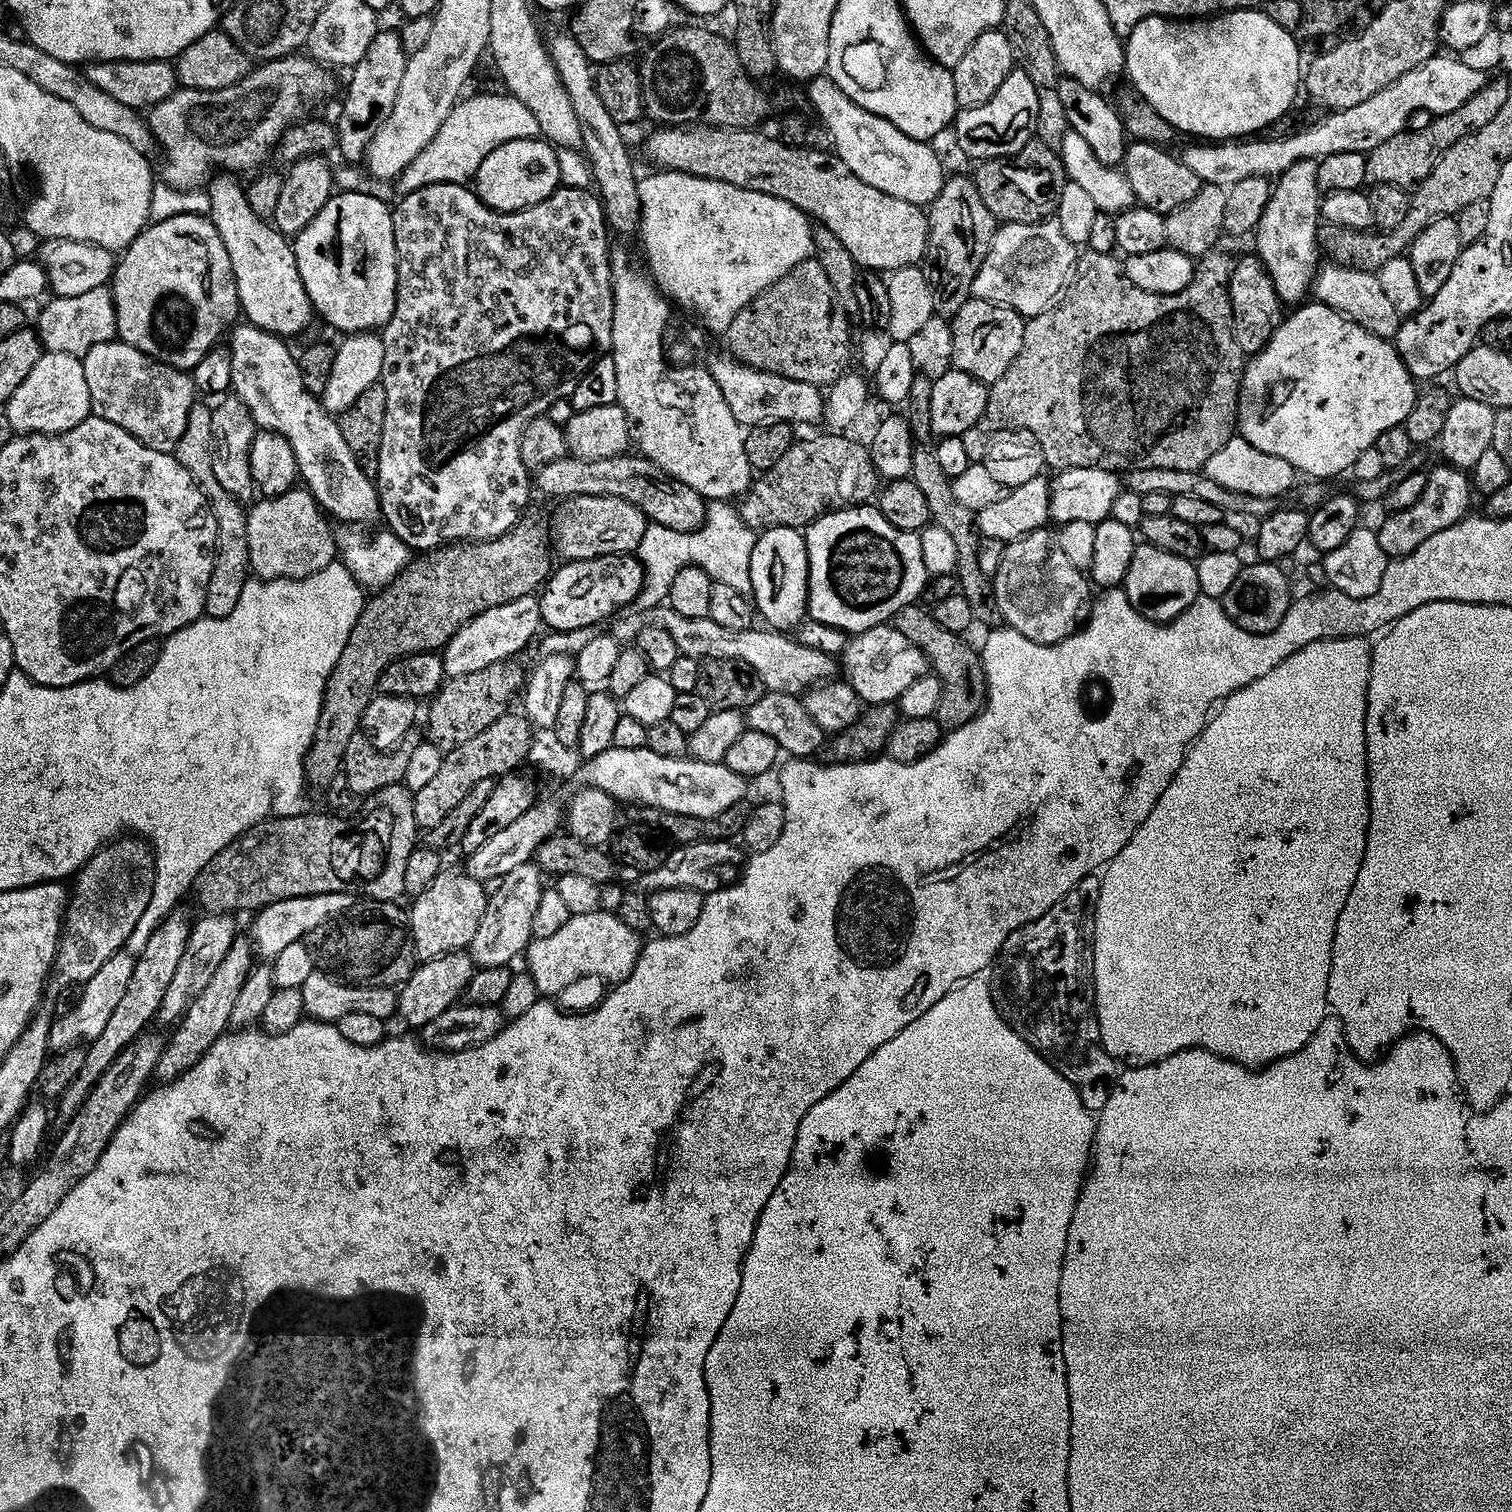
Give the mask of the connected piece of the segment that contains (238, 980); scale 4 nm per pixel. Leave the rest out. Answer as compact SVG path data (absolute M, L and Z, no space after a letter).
M238 938L226 954L222 966L210 978L210 986L202 990L202 994L196 996L188 1011L184 1013L183 1020L175 1025L172 1040L167 1041L162 1058L156 1067L155 1079L160 1082L171 1082L180 1076L184 1076L208 1053L229 1031L232 1024L234 1006L238 1002L238 994L242 994L242 986L246 986L248 977L251 976L254 967L254 948L247 939Z

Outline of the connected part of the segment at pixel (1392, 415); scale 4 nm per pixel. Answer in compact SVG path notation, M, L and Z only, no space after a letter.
M1308 302L1297 307L1296 312L1287 317L1280 329L1270 338L1270 342L1261 352L1255 353L1247 361L1244 370L1244 380L1240 384L1240 410L1238 413L1238 432L1250 446L1262 450L1262 454L1270 454L1290 462L1290 466L1296 468L1297 473L1306 475L1316 482L1331 481L1331 476L1340 476L1351 473L1354 462L1358 462L1361 454L1366 454L1366 450L1376 447L1378 438L1386 434L1386 430L1394 430L1404 425L1410 418L1410 410L1414 410L1416 397L1418 395L1417 381L1406 370L1402 358L1396 352L1395 343L1378 338L1370 334L1362 326L1358 326L1353 320L1346 319L1342 314L1330 310L1325 304L1319 302Z

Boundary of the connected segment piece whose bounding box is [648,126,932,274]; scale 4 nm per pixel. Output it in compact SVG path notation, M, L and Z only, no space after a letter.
M664 126L648 140L648 156L657 165L660 170L670 172L684 172L688 176L697 176L703 180L713 180L714 182L726 182L730 186L738 186L742 190L750 190L752 192L761 192L767 196L774 198L782 198L782 202L790 202L790 206L794 206L798 210L802 210L809 216L819 227L828 228L830 234L835 234L842 241L842 246L846 246L846 250L850 250L850 254L854 258L854 262L861 269L867 270L872 274L891 274L902 270L903 268L915 268L925 263L926 257L929 255L928 239L932 233L932 227L928 224L928 218L925 209L918 204L910 202L902 202L902 198L890 198L890 194L882 194L882 190L874 190L874 186L866 186L866 182L862 182L857 176L845 166L840 157L828 152L812 152L808 148L791 148L786 146L778 138L772 140L768 136L763 136L760 130L733 130L731 128L713 128L711 126Z

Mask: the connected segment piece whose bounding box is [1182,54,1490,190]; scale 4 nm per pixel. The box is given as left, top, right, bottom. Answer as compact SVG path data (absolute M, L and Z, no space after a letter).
M1437 54L1422 66L1410 70L1410 74L1395 80L1393 84L1386 86L1386 90L1374 94L1374 98L1369 98L1367 102L1362 102L1362 106L1354 106L1350 110L1342 110L1341 112L1333 111L1331 114L1325 115L1328 117L1325 120L1318 121L1313 128L1308 128L1305 132L1296 132L1293 136L1286 137L1285 140L1252 138L1247 142L1193 143L1196 144L1193 148L1188 148L1182 153L1184 165L1189 170L1194 170L1194 174L1198 174L1201 185L1209 184L1227 190L1238 182L1246 182L1246 178L1258 178L1259 176L1279 178L1286 170L1290 170L1290 166L1294 166L1303 160L1319 162L1324 157L1333 156L1334 154L1346 154L1347 152L1367 154L1373 152L1378 146L1382 146L1382 142L1390 142L1390 138L1394 138L1400 132L1405 131L1407 119L1414 114L1428 112L1434 118L1445 116L1454 110L1458 110L1458 106L1466 106L1466 102L1470 102L1470 98L1474 98L1474 94L1478 94L1488 85L1489 73L1470 70L1470 66L1466 66L1463 59L1454 58L1456 60L1451 60L1451 55L1445 55Z

